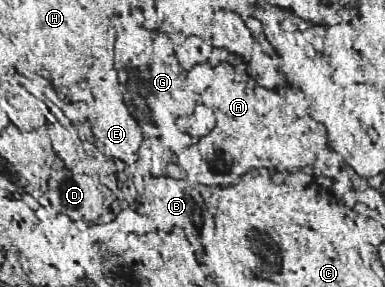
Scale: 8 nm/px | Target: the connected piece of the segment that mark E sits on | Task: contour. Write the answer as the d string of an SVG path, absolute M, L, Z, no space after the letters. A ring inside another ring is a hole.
M91 70L87 76L87 84L91 84L91 92L95 96L95 104L93 104L93 108L89 108L87 120L91 122L91 132L93 132L97 150L103 152L105 156L117 158L121 162L133 162L137 158L139 144L143 142L143 134L141 134L135 118L129 114L129 110L123 104L123 96L121 96L119 84L117 84L117 72L115 70L109 70L109 72Z

